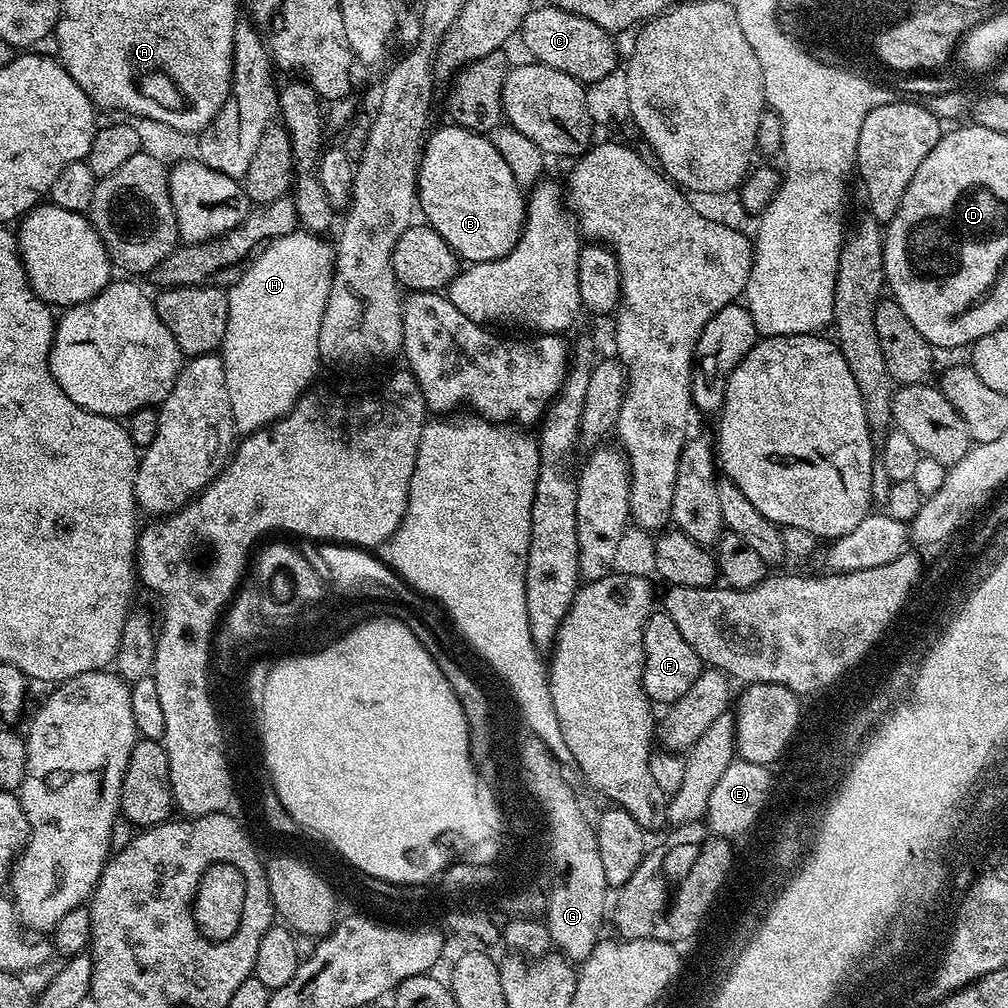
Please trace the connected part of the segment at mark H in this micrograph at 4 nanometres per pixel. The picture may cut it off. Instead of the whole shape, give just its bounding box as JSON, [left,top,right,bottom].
[222,230,335,434]

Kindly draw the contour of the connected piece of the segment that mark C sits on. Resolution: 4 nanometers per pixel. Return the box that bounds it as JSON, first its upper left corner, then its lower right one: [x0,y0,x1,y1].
[518,6,622,82]

